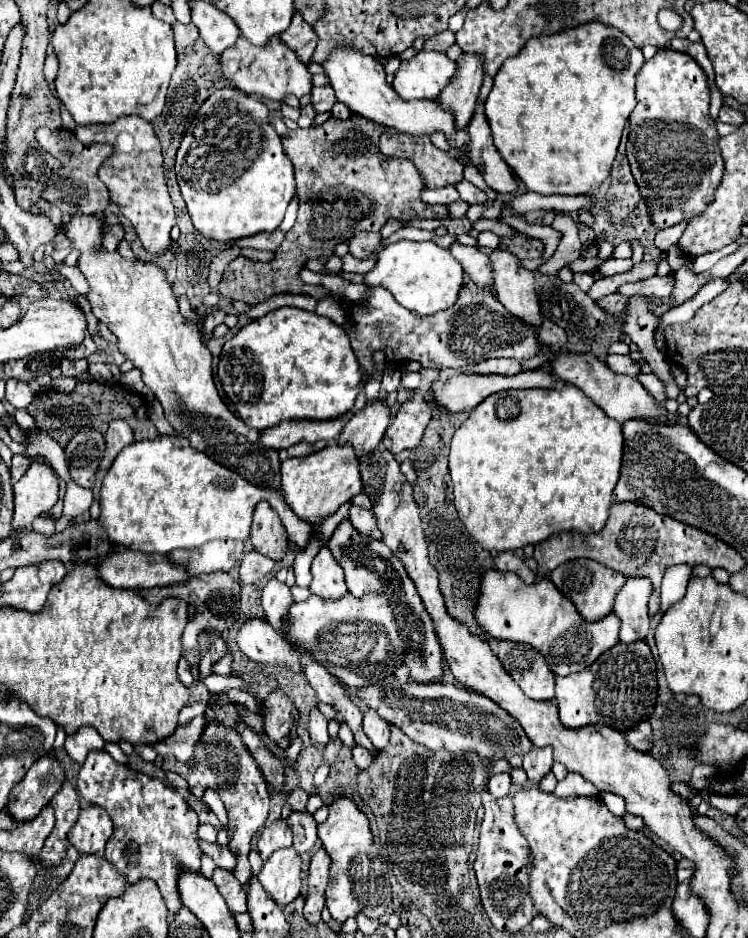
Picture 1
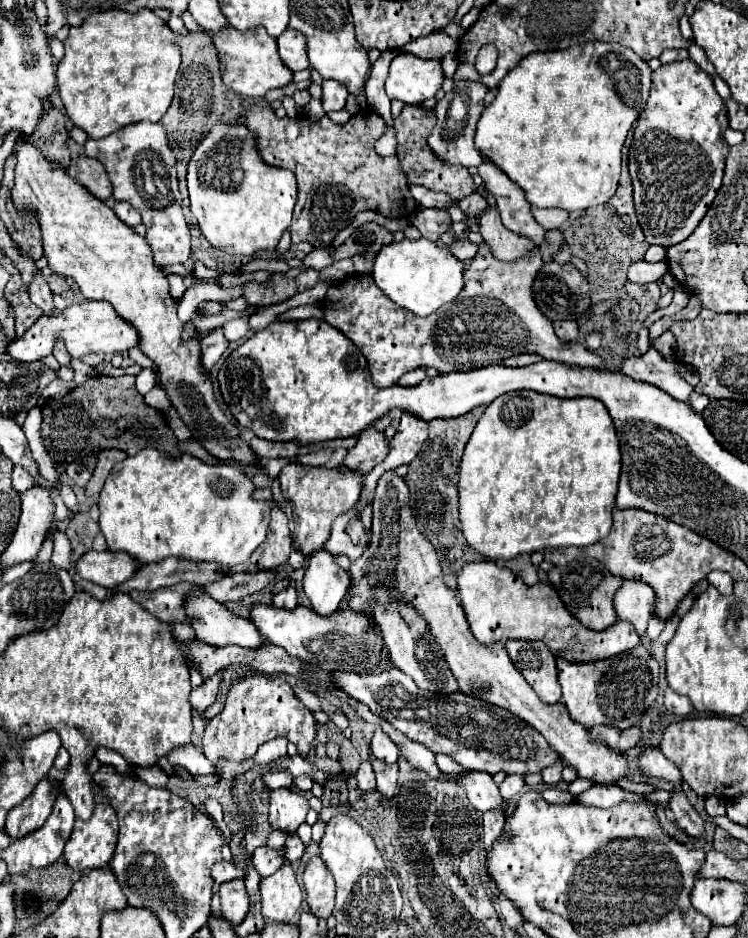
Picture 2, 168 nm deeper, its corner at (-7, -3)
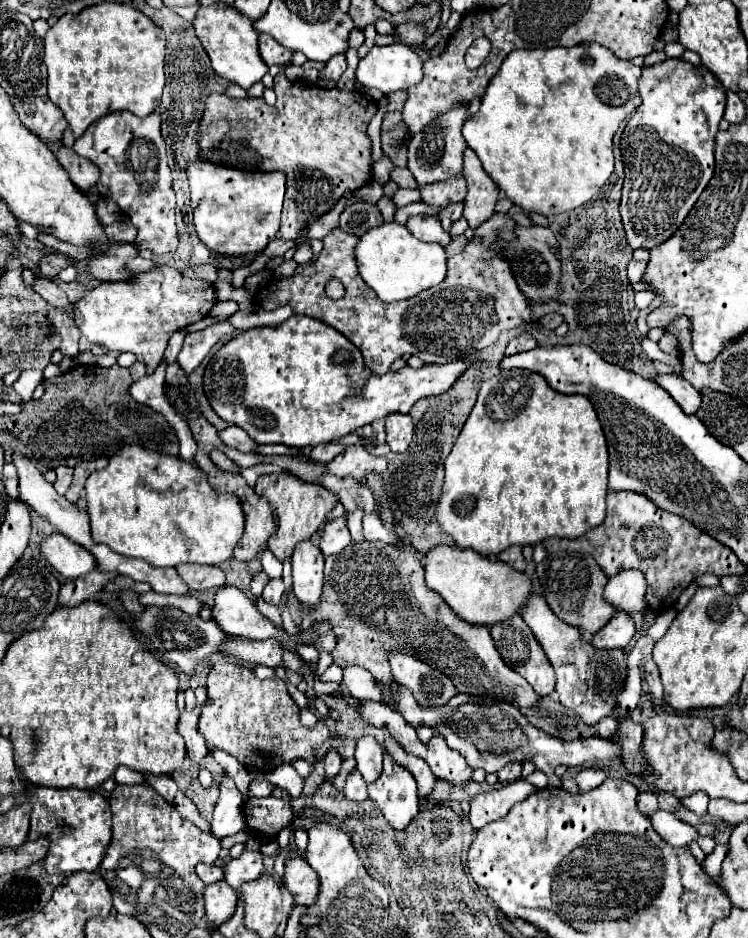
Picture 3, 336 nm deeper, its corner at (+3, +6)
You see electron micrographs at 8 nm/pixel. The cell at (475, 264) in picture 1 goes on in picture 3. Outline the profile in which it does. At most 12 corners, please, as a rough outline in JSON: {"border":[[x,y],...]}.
{"border":[[412,216],[406,226],[422,242],[452,242],[438,216]]}

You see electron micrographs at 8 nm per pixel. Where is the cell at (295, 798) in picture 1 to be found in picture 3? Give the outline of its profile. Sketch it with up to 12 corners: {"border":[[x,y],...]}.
{"border":[[250,798],[246,828],[276,838],[294,812],[284,798]]}

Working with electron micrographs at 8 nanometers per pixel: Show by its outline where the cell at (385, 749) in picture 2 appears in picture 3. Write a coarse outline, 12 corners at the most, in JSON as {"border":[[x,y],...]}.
{"border":[[374,736],[356,742],[356,768],[368,784],[382,772],[384,748]]}

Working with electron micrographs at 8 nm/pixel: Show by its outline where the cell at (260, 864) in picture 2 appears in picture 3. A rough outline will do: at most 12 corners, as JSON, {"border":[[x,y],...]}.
{"border":[[244,850],[224,866],[224,880],[234,890],[258,878],[262,852]]}

